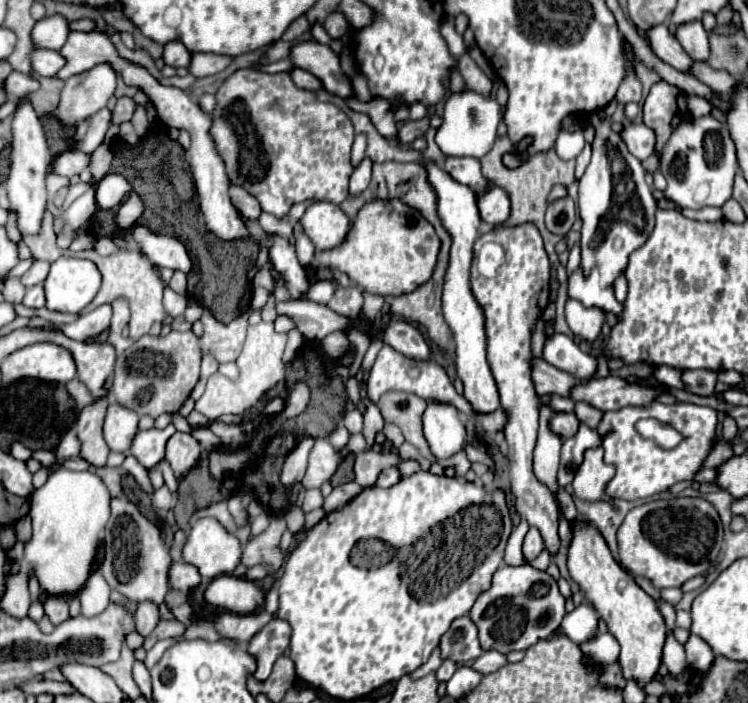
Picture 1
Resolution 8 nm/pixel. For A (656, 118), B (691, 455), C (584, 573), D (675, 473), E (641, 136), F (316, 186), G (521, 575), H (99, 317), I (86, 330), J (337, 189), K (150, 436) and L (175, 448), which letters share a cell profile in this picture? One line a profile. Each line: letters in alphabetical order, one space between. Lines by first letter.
A
B D
C
E
F J
G
H I
K
L

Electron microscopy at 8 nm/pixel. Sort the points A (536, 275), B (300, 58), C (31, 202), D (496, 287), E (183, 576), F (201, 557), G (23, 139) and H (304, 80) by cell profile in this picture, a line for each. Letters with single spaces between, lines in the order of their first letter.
A D
B
C G
E
F
H

